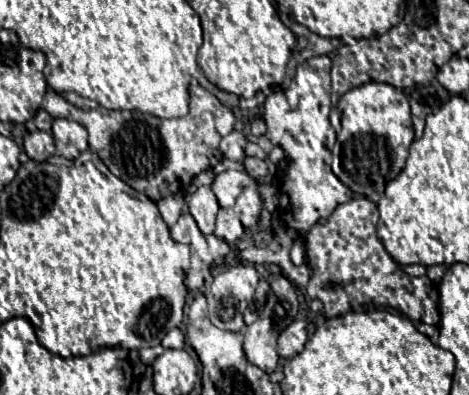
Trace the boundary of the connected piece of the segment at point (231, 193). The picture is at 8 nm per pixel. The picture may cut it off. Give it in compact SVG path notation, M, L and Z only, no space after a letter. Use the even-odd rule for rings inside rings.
M225 170L215 176L211 188L219 200L219 206L227 208L227 206L233 206L239 192L243 192L243 188L251 184L253 184L253 178L249 174L237 172L237 170Z

